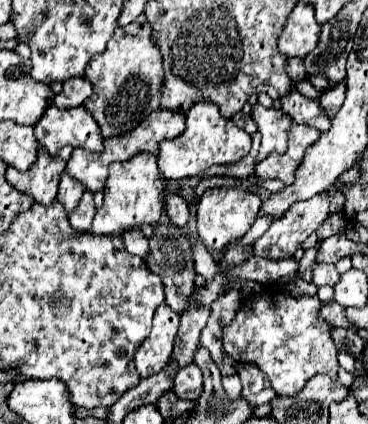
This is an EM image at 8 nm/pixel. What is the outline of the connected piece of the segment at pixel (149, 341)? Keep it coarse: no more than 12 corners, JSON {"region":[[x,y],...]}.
{"region":[[155,309],[151,335],[135,353],[141,377],[155,375],[173,353],[179,315]]}

